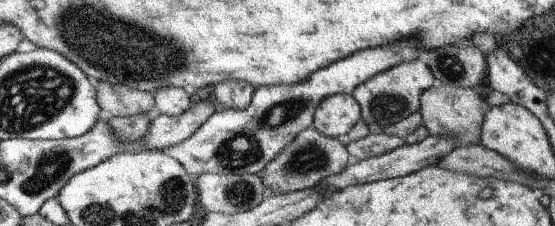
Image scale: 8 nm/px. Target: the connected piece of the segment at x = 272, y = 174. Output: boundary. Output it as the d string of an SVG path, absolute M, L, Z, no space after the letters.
M307 127L266 164L259 176L266 195L290 193L316 187L327 177L339 174L351 161L344 139L333 138Z

